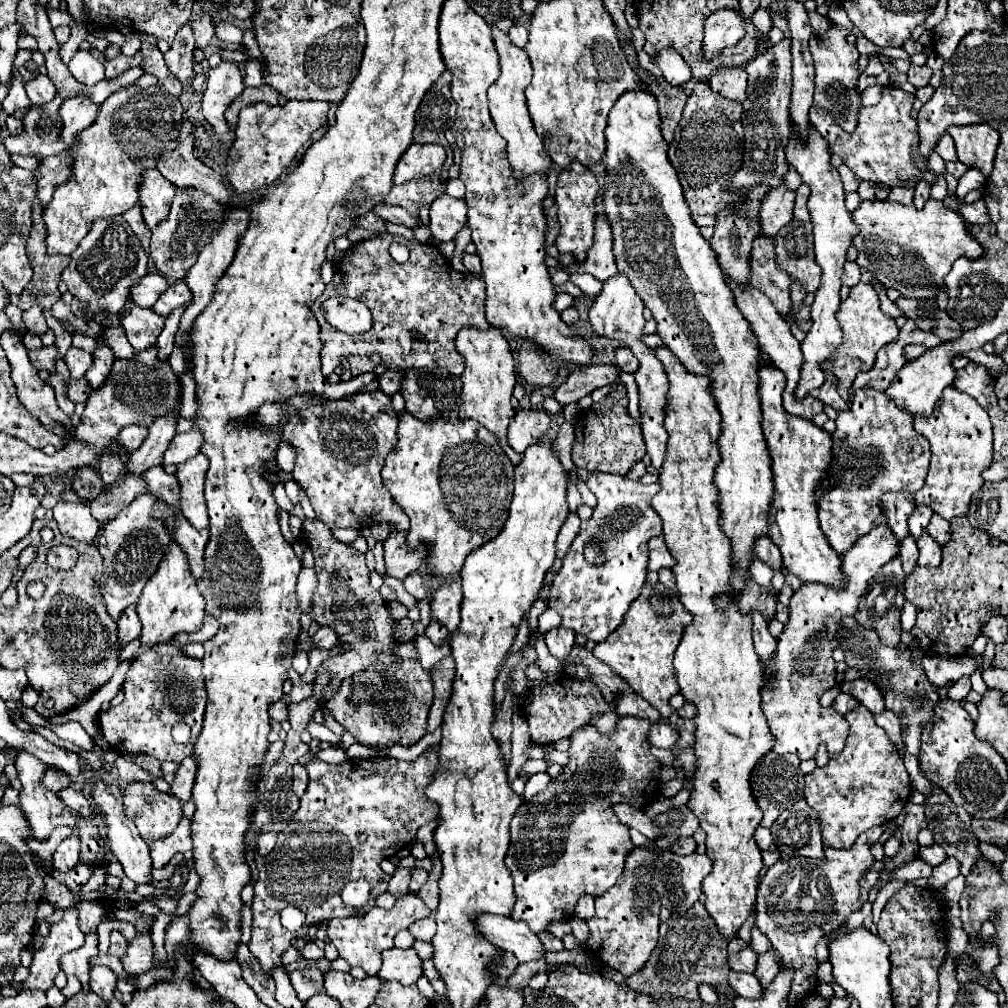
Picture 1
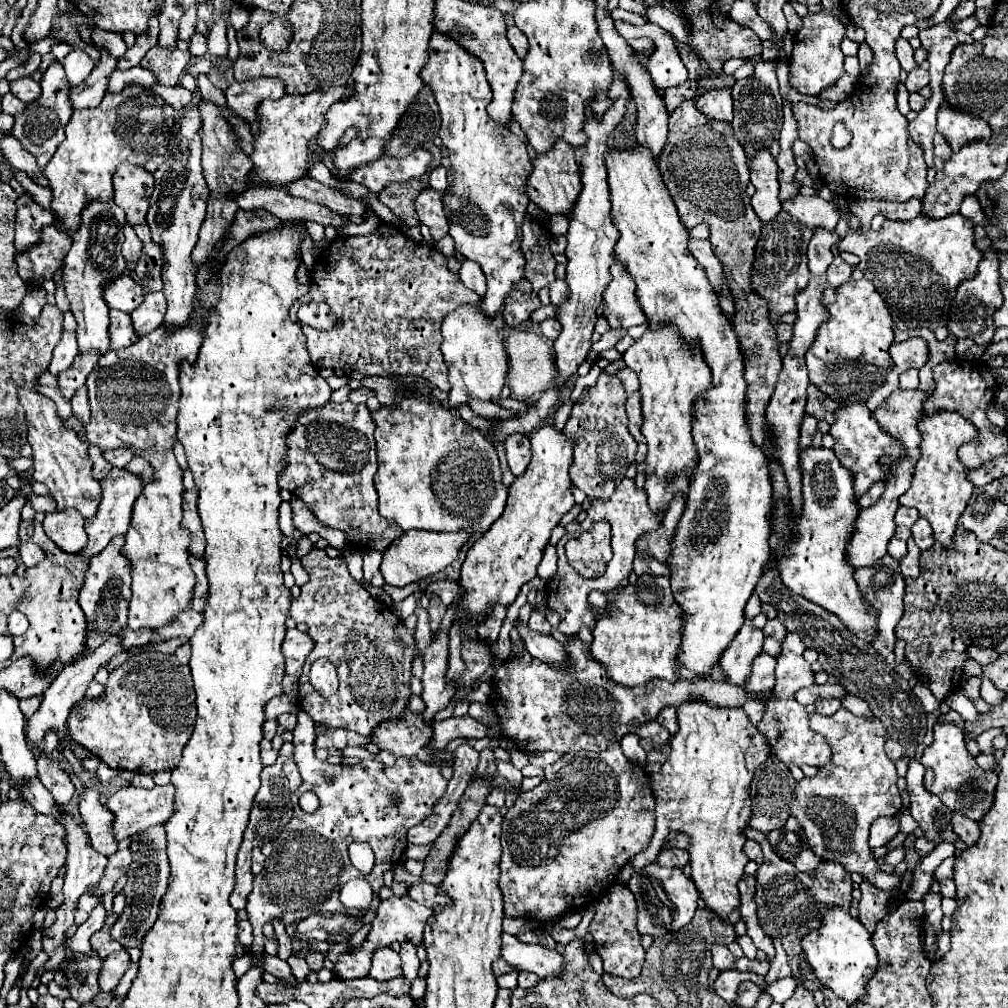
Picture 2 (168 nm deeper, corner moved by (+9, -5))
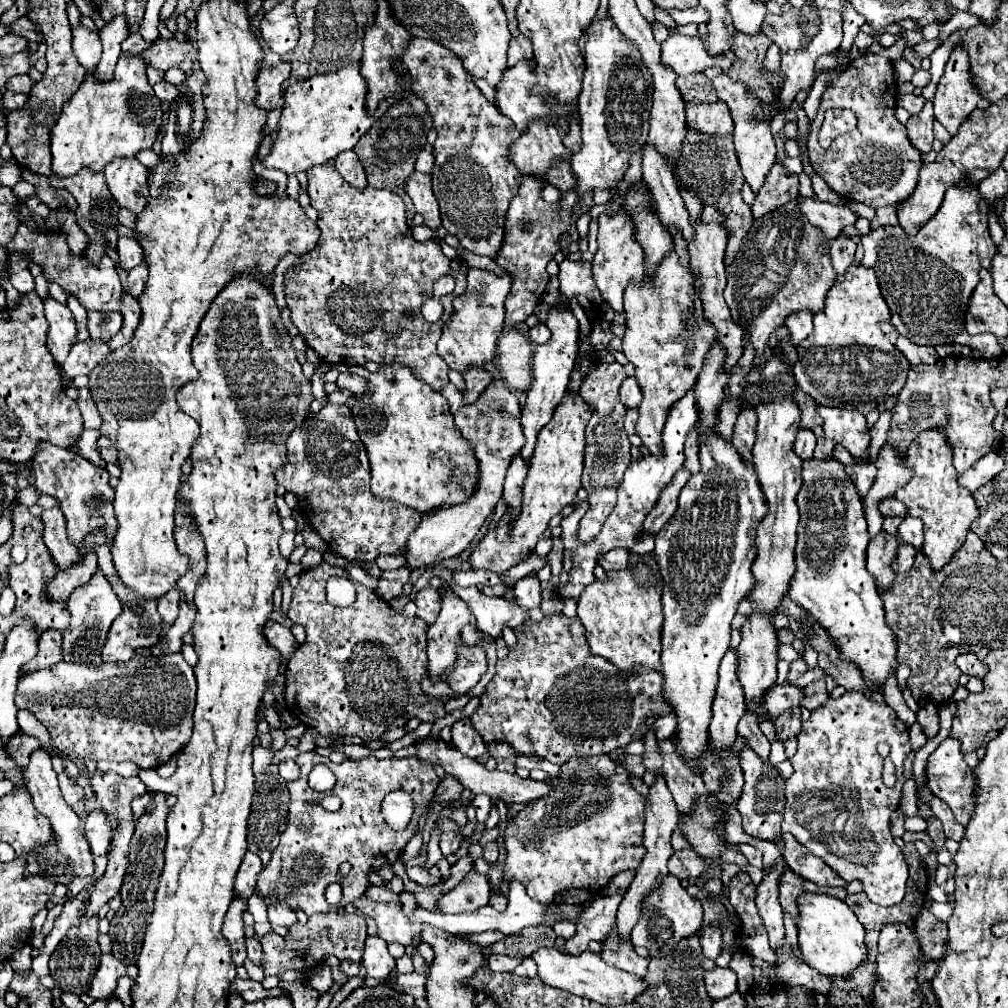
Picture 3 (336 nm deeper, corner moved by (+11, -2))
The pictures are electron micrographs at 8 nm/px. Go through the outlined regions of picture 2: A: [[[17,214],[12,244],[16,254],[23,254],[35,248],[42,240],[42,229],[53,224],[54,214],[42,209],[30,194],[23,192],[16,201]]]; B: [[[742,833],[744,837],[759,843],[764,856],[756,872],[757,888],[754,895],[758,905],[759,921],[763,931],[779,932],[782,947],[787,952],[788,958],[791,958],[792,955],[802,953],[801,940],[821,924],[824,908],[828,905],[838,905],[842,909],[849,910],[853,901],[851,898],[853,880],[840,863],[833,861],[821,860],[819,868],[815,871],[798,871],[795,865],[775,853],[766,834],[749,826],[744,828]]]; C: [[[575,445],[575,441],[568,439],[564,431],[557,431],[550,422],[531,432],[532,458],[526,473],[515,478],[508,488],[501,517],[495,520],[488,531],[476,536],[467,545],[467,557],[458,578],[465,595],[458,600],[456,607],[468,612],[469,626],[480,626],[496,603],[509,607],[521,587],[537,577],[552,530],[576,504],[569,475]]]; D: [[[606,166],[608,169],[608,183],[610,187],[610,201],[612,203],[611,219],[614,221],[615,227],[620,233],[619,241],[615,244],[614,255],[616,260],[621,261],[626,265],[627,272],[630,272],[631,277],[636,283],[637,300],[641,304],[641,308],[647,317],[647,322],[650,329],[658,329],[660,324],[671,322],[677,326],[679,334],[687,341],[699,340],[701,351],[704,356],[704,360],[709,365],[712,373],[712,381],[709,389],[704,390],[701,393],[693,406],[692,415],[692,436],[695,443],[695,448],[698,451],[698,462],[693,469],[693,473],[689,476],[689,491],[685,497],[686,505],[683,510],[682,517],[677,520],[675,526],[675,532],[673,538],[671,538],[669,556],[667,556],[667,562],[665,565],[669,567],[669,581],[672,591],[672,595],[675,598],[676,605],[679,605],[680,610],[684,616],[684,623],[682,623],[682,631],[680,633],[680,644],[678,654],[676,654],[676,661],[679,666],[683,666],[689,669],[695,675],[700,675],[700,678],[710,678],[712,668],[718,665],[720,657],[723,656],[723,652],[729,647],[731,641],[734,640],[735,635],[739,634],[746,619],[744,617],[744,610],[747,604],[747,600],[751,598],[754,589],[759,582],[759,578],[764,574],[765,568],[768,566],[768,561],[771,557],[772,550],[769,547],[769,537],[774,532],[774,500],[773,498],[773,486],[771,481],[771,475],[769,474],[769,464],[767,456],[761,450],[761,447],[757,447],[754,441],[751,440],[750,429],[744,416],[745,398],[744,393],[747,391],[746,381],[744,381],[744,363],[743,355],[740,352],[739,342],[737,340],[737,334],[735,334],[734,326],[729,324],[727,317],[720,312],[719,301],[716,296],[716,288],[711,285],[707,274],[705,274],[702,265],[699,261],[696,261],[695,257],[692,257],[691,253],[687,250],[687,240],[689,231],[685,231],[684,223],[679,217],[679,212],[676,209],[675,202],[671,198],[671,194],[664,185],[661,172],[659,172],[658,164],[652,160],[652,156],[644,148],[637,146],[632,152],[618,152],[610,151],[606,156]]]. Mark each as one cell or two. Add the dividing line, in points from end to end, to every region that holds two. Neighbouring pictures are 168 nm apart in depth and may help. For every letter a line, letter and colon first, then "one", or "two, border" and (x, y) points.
A: one
B: one
C: one
D: one

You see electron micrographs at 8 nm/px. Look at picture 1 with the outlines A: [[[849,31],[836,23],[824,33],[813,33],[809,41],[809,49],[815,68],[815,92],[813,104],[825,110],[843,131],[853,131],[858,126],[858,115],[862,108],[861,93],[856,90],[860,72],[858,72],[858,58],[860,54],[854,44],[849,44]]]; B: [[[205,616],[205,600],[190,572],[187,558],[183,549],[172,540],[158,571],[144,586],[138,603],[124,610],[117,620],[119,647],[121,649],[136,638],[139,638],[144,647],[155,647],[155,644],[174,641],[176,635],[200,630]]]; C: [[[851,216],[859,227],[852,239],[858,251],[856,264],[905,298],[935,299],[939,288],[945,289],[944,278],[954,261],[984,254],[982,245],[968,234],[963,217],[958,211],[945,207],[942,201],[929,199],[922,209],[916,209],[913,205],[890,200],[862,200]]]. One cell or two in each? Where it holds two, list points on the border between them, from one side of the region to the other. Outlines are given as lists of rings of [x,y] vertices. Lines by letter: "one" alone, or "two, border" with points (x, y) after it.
A: one
B: two, border (135, 605), (135, 612), (141, 626), (139, 637)
C: one

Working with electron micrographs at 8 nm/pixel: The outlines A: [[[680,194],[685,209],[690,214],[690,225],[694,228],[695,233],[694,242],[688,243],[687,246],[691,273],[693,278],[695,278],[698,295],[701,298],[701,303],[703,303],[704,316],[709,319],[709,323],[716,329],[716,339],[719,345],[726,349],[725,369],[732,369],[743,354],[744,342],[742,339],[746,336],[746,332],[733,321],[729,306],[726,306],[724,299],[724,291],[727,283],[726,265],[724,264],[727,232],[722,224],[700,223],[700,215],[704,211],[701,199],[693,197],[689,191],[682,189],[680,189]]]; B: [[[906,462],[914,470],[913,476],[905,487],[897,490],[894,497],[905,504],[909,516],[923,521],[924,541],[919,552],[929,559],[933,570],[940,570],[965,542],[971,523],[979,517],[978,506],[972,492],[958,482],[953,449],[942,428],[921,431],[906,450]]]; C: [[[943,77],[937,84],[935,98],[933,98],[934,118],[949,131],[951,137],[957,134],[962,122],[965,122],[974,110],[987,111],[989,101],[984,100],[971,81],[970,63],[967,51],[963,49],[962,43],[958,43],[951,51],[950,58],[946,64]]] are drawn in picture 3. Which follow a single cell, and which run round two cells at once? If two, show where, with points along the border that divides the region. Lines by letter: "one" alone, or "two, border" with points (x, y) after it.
A: one
B: one
C: one

